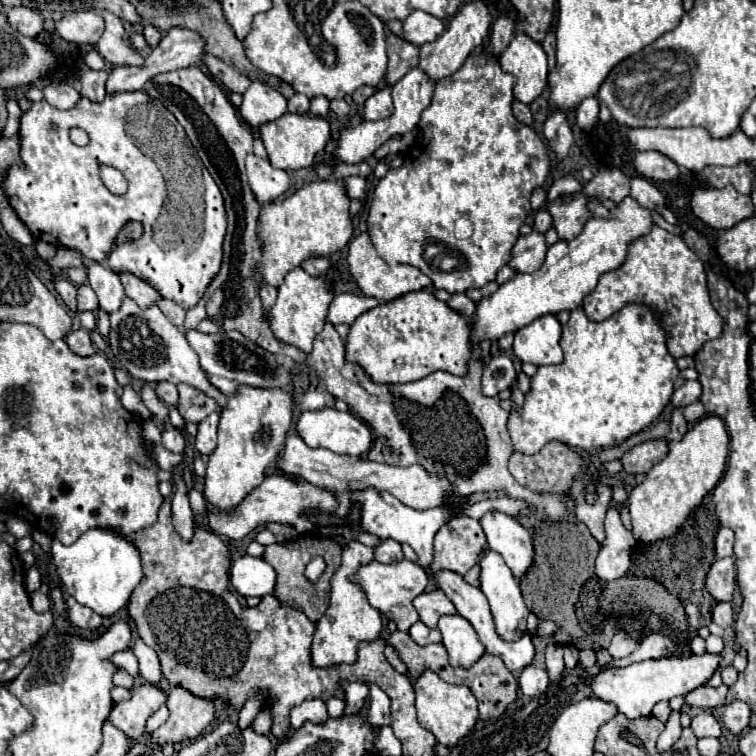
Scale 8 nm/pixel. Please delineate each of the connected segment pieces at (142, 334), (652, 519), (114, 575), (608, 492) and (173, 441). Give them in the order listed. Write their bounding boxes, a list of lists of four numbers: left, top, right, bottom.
[[108,298,226,408],[628,416,728,542],[52,528,142,616],[572,482,612,544],[162,428,184,454]]

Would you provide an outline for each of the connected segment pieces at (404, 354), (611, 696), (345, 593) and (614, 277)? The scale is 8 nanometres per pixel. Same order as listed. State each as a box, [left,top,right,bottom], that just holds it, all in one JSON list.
[[346,290,470,384],[590,654,722,718],[312,542,382,668],[582,226,724,358]]

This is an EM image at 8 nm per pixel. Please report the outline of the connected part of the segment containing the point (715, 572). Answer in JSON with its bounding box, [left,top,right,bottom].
[706,558,736,602]

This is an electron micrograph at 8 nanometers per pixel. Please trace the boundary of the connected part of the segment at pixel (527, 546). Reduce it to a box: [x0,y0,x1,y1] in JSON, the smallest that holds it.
[480,512,534,580]

